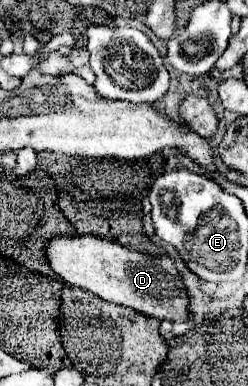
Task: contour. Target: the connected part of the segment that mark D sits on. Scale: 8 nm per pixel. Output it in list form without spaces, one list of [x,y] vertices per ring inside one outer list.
[[[95,235],[53,237],[45,251],[53,271],[69,285],[81,285],[81,289],[95,293],[105,301],[123,303],[123,307],[157,317],[159,321],[189,319],[189,295],[183,287],[175,261],[169,257],[147,257],[139,251],[131,251]]]

